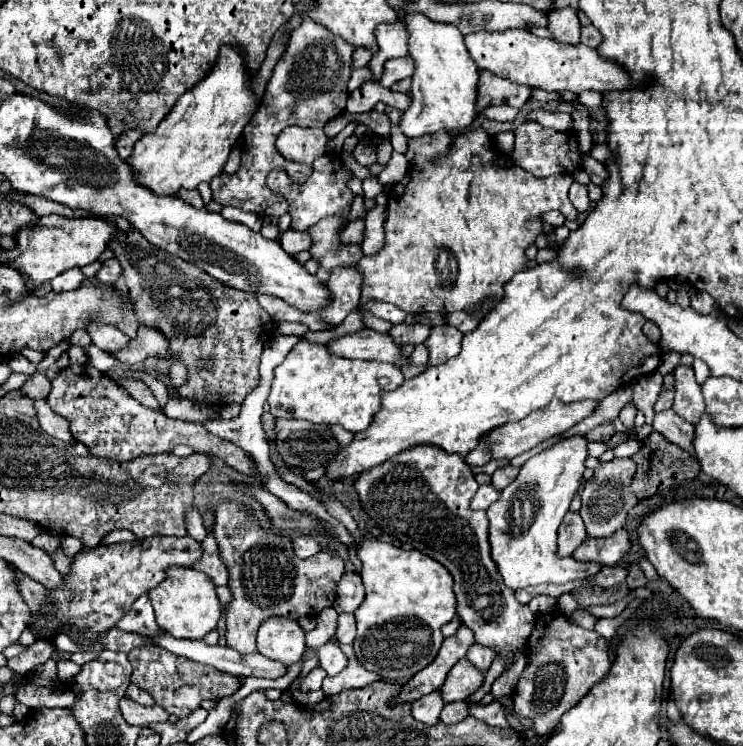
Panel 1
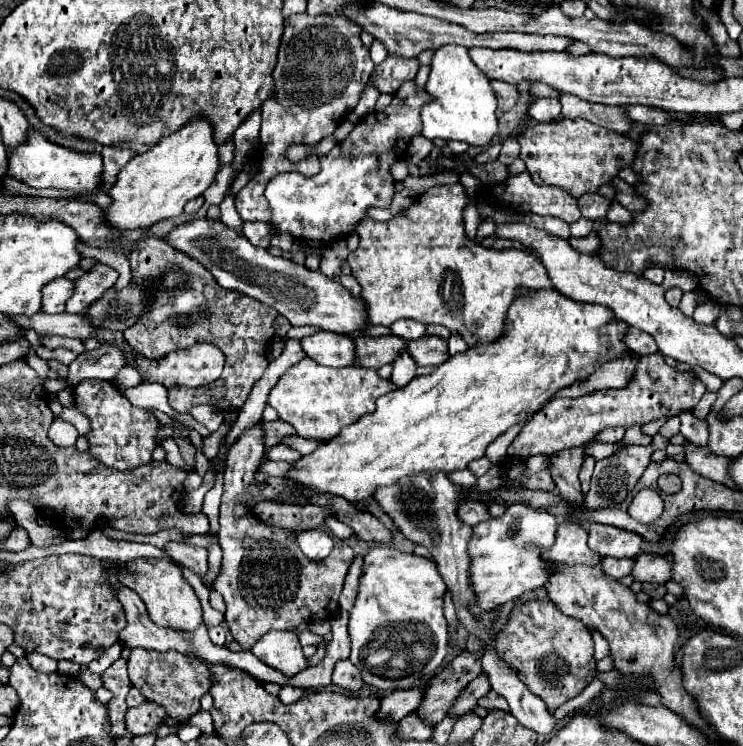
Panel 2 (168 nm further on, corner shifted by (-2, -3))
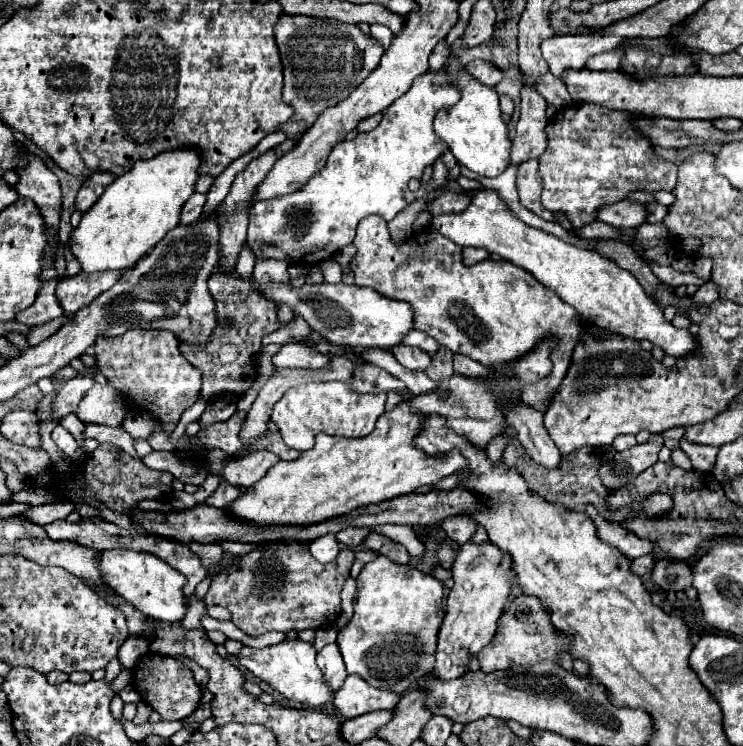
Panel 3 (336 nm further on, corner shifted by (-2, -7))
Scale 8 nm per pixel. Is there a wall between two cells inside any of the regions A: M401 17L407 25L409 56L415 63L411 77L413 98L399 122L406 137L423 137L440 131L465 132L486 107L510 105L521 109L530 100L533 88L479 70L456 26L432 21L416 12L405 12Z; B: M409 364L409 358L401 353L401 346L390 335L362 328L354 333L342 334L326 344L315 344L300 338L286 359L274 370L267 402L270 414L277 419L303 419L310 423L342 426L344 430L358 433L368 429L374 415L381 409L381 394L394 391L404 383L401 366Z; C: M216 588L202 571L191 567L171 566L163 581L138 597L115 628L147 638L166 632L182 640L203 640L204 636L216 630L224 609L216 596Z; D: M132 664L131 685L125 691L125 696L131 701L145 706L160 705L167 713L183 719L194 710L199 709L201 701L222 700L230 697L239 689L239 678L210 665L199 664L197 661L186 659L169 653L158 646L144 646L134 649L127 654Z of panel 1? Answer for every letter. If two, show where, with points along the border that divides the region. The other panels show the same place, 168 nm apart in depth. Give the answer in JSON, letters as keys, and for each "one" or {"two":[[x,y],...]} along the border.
{"A":{"two":[[479,70],[476,98],[476,109],[479,112]]},"B":{"two":[[326,344],[337,356],[353,359],[380,360],[400,366]]},"C":{"two":[[144,594],[150,601],[157,625],[163,631]]},"D":{"two":[[131,683],[137,683],[152,697],[155,703]]}}

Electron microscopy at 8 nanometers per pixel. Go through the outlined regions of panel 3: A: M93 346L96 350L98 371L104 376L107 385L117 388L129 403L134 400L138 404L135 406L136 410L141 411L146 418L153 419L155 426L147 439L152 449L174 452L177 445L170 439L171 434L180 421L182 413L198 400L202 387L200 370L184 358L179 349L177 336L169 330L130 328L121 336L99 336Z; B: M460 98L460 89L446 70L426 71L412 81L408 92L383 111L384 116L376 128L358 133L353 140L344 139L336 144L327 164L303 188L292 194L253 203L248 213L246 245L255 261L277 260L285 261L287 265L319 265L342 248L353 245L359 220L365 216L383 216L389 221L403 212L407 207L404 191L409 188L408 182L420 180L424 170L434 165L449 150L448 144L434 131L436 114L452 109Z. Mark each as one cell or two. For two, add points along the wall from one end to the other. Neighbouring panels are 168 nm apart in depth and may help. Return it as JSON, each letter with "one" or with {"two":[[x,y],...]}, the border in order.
{"A":"one","B":"one"}

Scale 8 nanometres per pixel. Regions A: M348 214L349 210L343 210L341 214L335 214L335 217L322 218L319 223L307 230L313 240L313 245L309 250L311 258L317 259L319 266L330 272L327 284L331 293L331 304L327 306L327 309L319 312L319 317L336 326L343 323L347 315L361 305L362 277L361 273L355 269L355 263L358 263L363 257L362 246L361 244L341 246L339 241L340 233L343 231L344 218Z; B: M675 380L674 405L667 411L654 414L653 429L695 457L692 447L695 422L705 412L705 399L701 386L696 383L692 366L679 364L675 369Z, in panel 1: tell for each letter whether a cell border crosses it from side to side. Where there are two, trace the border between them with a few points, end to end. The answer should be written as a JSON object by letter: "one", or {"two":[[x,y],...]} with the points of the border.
{"A":{"two":[[354,266],[335,267],[330,272]]},"B":{"two":[[671,407],[684,420],[694,424]]}}

